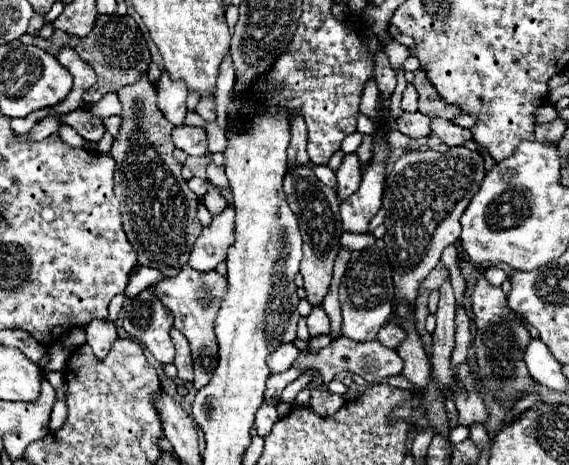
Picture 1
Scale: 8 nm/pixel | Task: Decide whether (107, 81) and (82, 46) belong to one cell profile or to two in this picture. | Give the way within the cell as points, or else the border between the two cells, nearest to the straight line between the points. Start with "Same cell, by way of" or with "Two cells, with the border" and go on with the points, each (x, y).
Same cell, by way of (101, 61)

